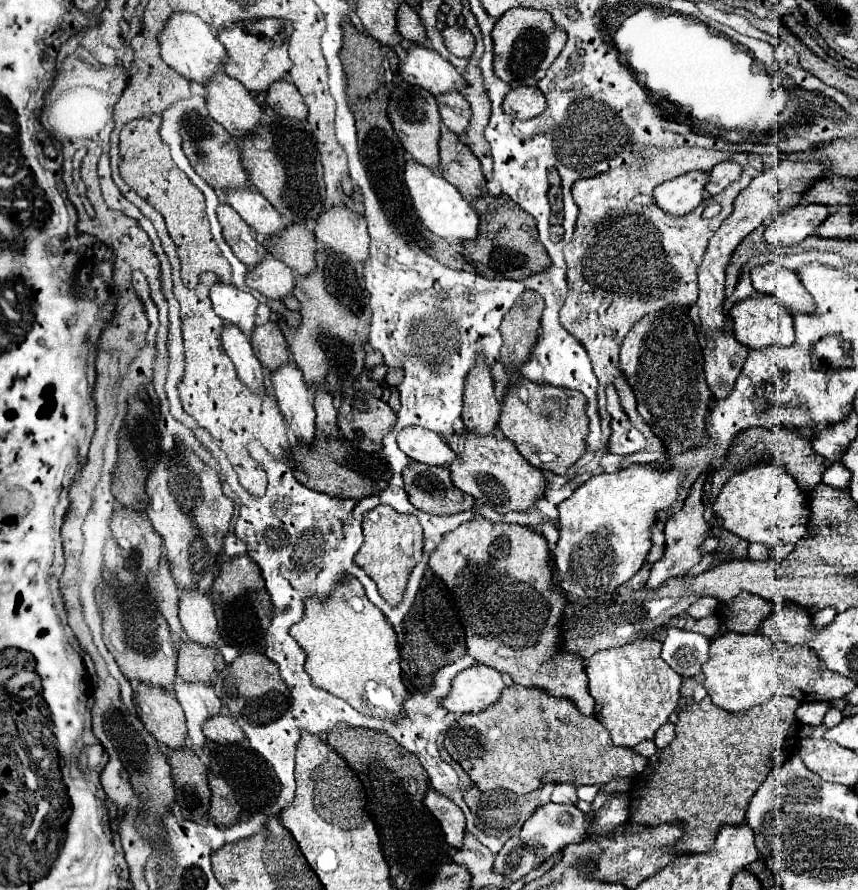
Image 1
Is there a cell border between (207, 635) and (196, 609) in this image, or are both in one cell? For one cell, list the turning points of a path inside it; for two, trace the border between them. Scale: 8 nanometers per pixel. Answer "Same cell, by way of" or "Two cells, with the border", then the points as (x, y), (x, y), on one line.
Same cell, by way of (202, 624)

